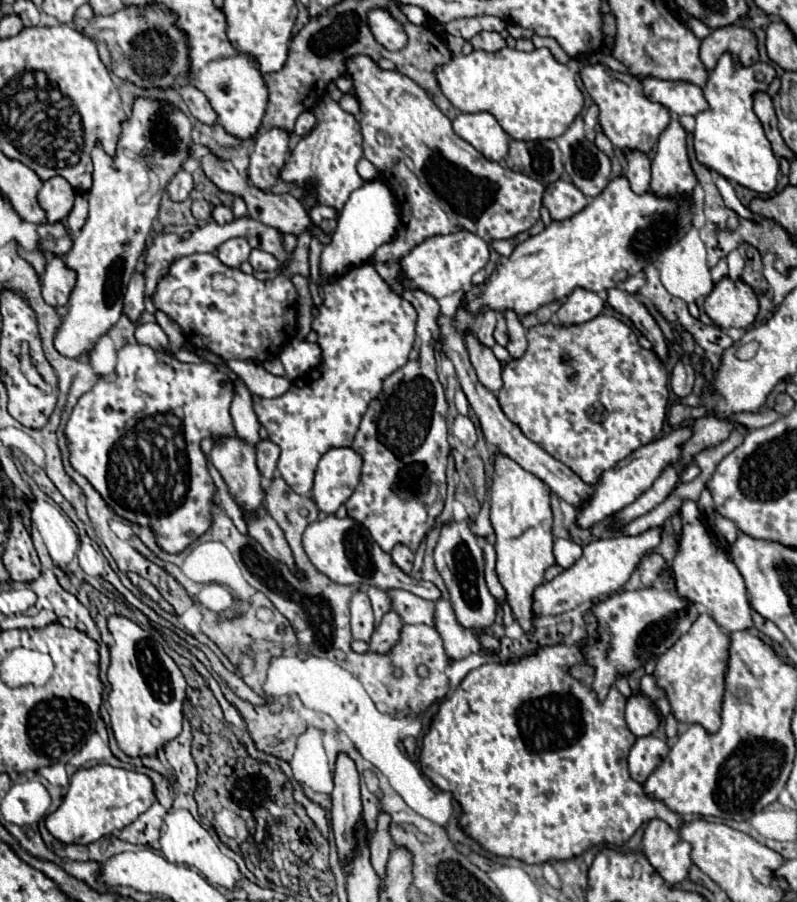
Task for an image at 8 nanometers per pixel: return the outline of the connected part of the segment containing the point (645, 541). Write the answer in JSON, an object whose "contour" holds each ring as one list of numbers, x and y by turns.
{"contour":[[654,527,638,537,610,537,592,541,584,547,582,557,568,569,564,569,558,577,552,581,544,581,534,589,532,595,532,615,534,617,546,617,546,615,560,615,570,609,576,609,580,605,594,603,598,597,608,597,610,593,616,593,624,587,624,583,630,579,632,571,636,569,640,557,658,547,660,543,660,529]]}

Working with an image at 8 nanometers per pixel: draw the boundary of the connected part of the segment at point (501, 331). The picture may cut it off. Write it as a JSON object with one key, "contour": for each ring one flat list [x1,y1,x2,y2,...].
{"contour":[[498,313,498,323,496,323,496,329,494,329,494,339,498,345,508,345,508,331,506,331,506,321,504,321,504,315]]}

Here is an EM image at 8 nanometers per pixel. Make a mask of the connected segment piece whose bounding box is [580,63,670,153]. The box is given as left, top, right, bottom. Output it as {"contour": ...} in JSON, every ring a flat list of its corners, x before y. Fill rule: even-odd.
{"contour":[[586,63,580,71,580,77,594,103,600,107,598,121,612,145,618,149,644,149,648,153,656,145,660,133,668,127,670,111,662,103,650,101,636,77,628,73,616,73,604,63]]}

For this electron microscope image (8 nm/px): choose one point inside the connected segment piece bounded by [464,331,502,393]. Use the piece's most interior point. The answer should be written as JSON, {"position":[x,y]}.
{"position":[488,368]}

